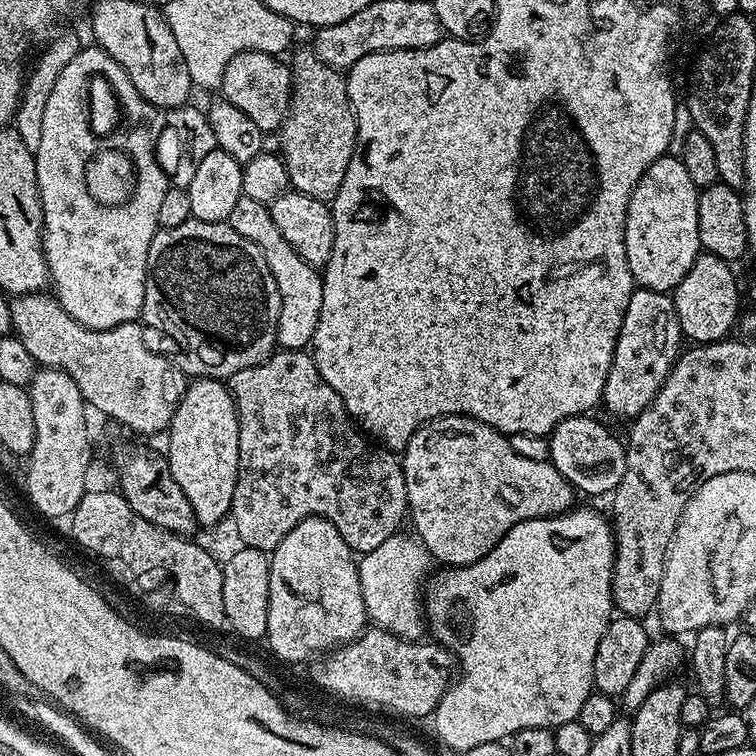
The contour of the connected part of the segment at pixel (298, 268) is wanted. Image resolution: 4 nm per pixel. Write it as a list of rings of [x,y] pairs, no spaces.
[[[240,196],[238,203],[230,214],[227,223],[231,224],[242,238],[254,242],[258,250],[266,258],[266,266],[270,266],[270,274],[274,274],[274,282],[278,282],[280,295],[280,321],[276,327],[276,342],[284,350],[304,350],[314,341],[314,330],[318,326],[318,314],[322,310],[323,275],[312,268],[294,251],[294,246],[282,238],[278,226],[274,226],[274,218],[270,218],[268,204],[255,201],[254,198]]]

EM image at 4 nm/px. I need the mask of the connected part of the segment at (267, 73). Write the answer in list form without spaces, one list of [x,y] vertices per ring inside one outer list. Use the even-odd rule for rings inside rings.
[[[243,52],[230,60],[230,66],[222,74],[219,91],[229,104],[238,106],[247,118],[258,126],[264,134],[275,133],[288,115],[292,98],[292,70],[283,59],[262,54]]]

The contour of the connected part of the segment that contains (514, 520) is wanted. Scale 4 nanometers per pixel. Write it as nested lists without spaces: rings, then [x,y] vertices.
[[[439,416],[437,420],[423,424],[402,450],[402,467],[406,478],[407,515],[410,517],[410,524],[412,520],[413,526],[416,527],[414,529],[415,535],[424,543],[426,550],[432,555],[433,561],[440,563],[441,560],[441,565],[444,566],[463,568],[466,564],[478,562],[478,558],[486,558],[486,554],[490,554],[490,550],[494,550],[494,546],[515,524],[521,524],[527,520],[541,520],[547,516],[562,516],[573,507],[574,489],[572,483],[566,478],[562,478],[562,474],[558,474],[558,470],[551,462],[548,460],[531,460],[522,454],[518,454],[516,449],[512,447],[511,439],[505,436],[503,432],[490,424],[484,424],[481,420],[475,420],[472,416]]]

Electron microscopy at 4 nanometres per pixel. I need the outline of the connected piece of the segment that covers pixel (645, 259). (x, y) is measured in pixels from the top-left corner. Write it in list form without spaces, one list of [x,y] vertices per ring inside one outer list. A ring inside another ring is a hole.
[[[665,154],[654,161],[638,182],[638,186],[634,186],[624,223],[624,245],[630,274],[639,287],[671,293],[678,286],[678,282],[686,278],[690,266],[694,266],[697,256],[702,252],[698,238],[699,197],[696,184],[690,182],[690,174],[686,174],[686,166],[672,154]]]

